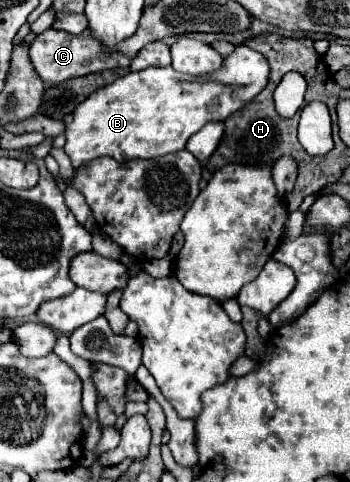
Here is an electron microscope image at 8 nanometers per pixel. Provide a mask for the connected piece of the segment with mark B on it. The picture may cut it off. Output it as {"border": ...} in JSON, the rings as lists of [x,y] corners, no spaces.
{"border":[[[236,46],[236,50],[226,56],[222,68],[204,80],[184,80],[172,66],[166,68],[144,68],[140,72],[130,72],[110,86],[96,90],[84,104],[78,104],[72,112],[72,120],[66,124],[66,154],[72,160],[72,168],[80,168],[96,158],[110,156],[118,162],[128,160],[148,160],[156,156],[164,156],[176,150],[182,150],[192,134],[196,134],[206,122],[222,122],[232,112],[240,110],[246,102],[258,96],[268,84],[268,62],[262,54],[248,46]]]}

